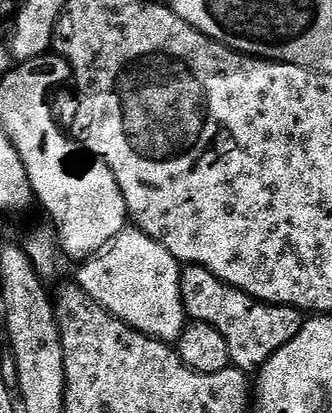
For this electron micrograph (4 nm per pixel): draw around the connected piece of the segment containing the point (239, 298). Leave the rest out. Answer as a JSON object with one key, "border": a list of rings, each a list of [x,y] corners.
{"border":[[[196,267],[192,278],[182,285],[184,312],[193,322],[212,325],[226,339],[230,347],[232,365],[241,371],[258,371],[286,343],[296,338],[302,328],[301,310],[291,307],[265,307],[254,303],[247,293],[231,289],[218,280],[213,273],[205,273]]]}

